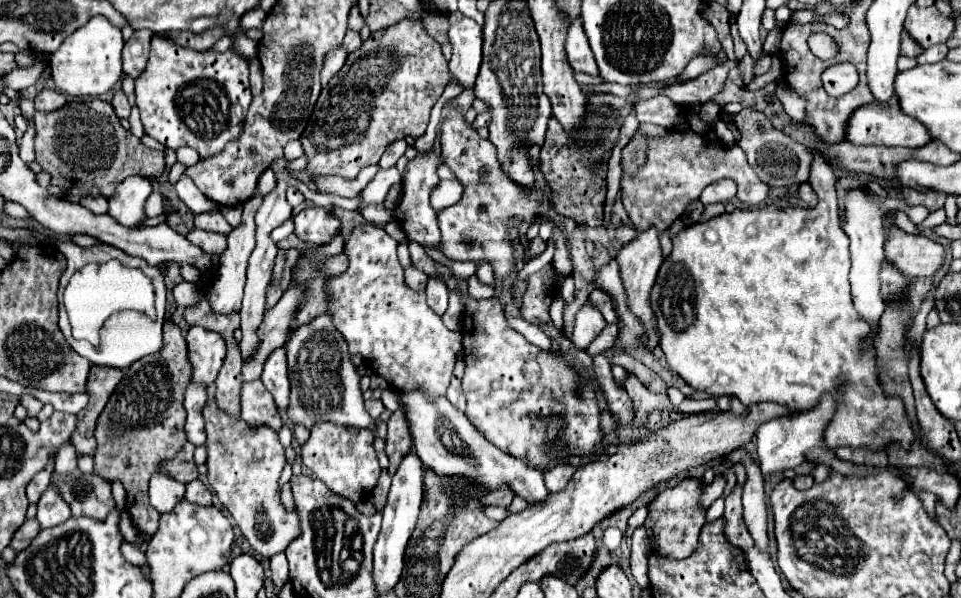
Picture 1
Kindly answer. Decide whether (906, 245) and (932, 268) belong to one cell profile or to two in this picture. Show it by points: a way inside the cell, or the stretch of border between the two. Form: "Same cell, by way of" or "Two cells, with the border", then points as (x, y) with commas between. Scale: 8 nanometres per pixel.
Same cell, by way of (920, 259)

